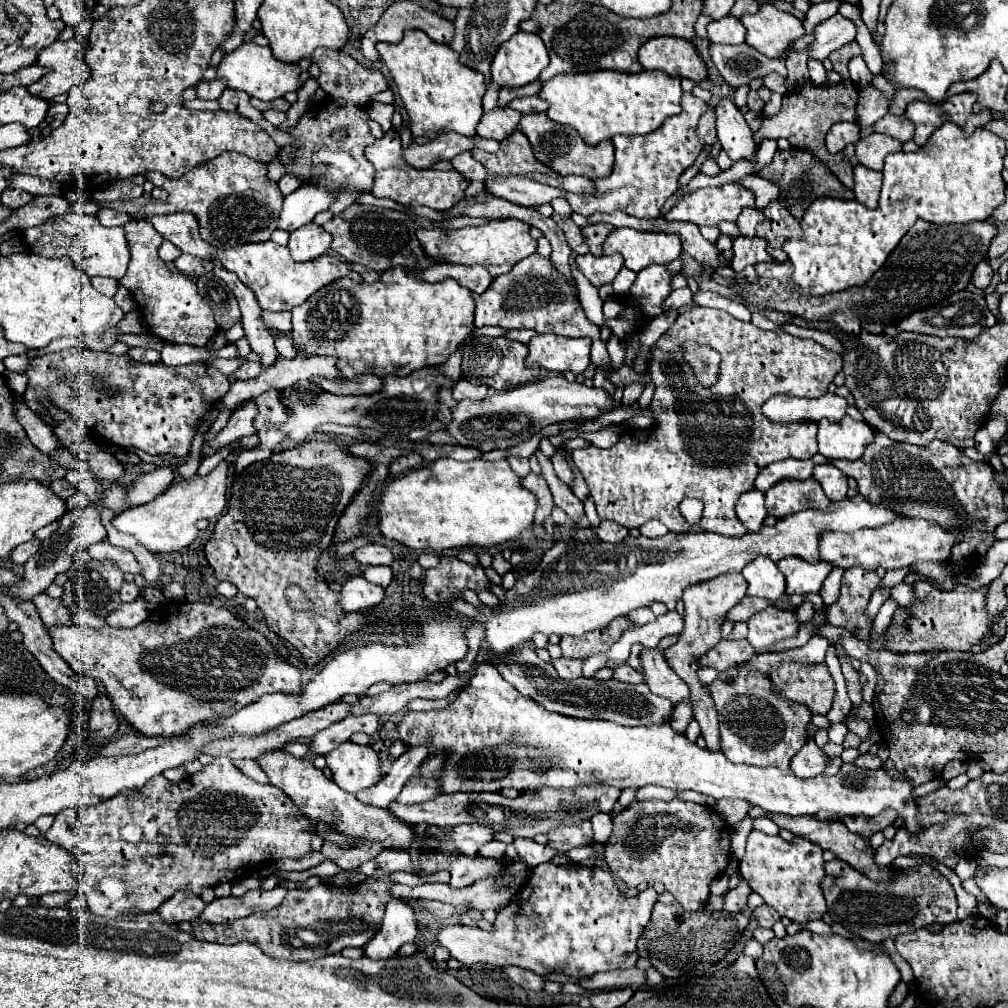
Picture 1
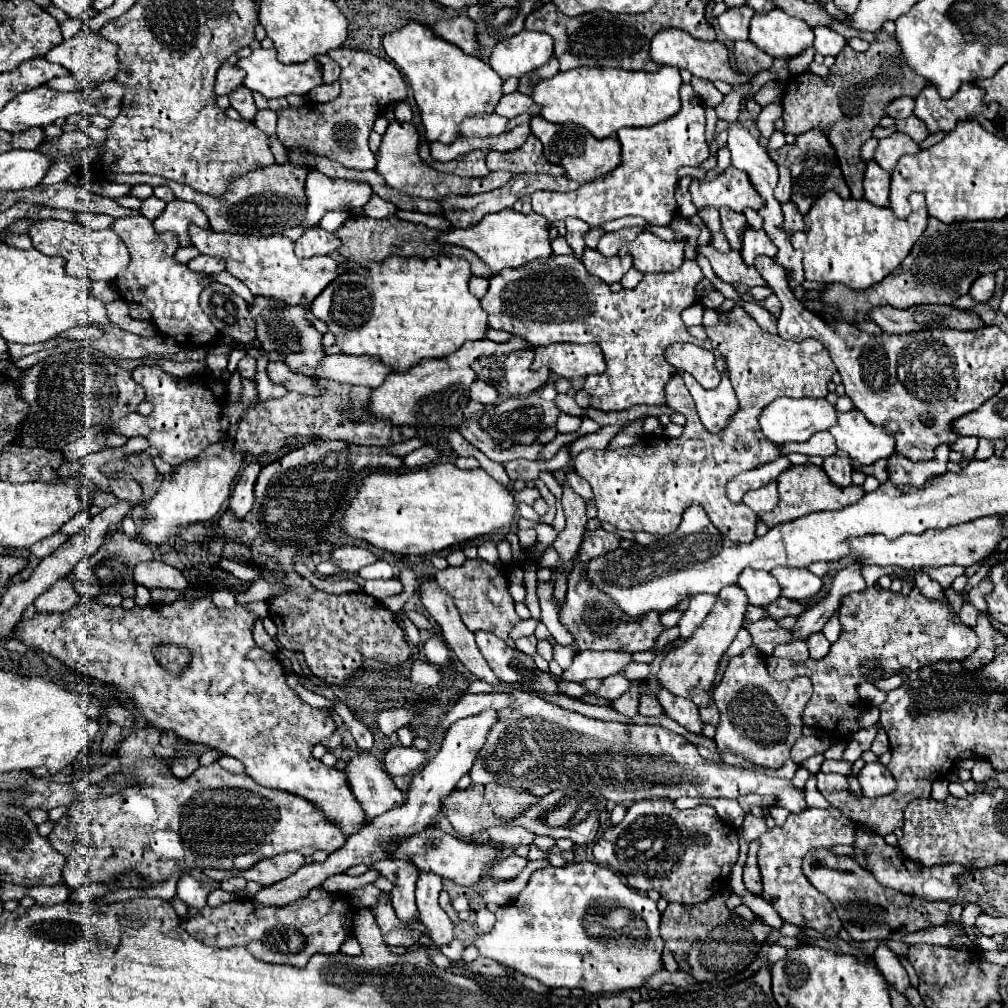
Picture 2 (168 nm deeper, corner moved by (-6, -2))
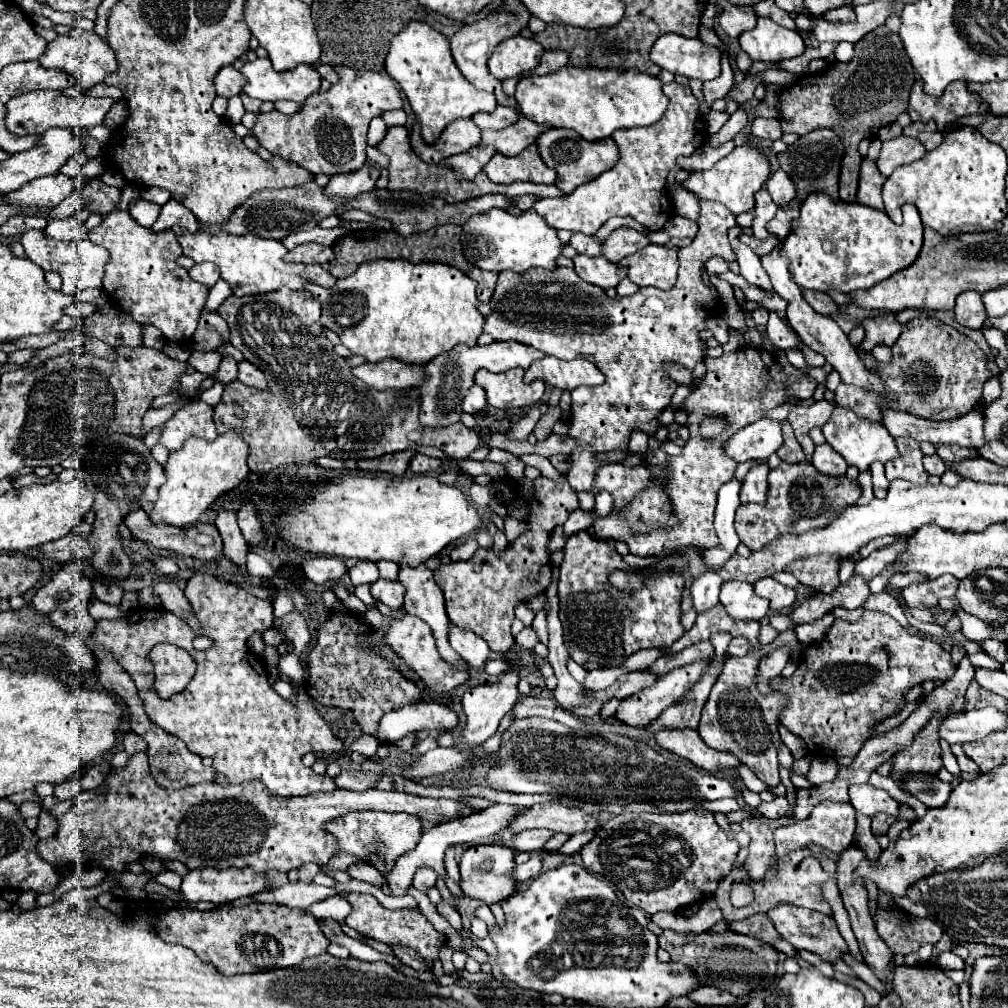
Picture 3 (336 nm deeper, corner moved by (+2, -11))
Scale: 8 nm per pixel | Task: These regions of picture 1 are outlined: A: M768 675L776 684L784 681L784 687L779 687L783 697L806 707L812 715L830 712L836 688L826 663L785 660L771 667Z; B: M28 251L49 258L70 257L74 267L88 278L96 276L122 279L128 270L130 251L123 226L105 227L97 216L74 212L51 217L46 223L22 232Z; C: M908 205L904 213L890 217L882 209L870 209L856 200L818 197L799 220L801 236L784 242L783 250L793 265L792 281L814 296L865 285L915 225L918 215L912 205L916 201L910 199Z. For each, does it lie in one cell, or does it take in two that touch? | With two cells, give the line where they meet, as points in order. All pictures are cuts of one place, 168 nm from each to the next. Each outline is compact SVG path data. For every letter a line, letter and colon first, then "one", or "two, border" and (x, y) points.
A: one
B: one
C: one

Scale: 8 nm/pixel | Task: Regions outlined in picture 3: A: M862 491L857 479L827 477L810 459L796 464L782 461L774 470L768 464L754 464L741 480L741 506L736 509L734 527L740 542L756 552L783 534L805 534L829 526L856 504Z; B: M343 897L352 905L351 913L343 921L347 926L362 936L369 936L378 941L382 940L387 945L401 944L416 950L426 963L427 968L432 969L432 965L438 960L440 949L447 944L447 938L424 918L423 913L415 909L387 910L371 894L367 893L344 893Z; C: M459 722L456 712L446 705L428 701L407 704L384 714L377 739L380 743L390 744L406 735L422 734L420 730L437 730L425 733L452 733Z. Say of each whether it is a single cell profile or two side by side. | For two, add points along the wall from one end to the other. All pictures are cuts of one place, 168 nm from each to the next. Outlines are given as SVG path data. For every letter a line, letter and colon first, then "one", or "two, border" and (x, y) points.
A: two, border (770, 470), (766, 479), (765, 501), (763, 503), (750, 502), (741, 505)
B: one
C: one

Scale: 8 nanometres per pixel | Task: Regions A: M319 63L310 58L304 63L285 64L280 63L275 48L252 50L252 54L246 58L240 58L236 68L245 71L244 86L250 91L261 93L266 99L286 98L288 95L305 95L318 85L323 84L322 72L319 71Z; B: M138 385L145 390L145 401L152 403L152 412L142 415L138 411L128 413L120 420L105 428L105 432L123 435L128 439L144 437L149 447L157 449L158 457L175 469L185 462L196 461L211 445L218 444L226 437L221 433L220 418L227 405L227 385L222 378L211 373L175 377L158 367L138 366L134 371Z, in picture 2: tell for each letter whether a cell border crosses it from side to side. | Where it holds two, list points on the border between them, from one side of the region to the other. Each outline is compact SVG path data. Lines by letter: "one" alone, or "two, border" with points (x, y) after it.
A: one
B: one

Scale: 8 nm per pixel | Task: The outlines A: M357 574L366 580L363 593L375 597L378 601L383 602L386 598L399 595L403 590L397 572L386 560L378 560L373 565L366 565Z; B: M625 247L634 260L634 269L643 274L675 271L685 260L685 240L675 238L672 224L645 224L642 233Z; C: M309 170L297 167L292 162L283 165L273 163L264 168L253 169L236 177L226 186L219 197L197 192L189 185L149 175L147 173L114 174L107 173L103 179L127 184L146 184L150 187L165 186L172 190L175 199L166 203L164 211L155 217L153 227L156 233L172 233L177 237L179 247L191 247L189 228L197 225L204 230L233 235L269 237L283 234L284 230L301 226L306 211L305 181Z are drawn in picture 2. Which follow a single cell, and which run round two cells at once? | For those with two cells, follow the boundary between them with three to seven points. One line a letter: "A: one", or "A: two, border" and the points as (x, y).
A: two, border (396, 576), (386, 579), (366, 580)
B: two, border (643, 230), (648, 230), (668, 240), (675, 240)
C: two, border (175, 199), (179, 198), (193, 202), (204, 213), (207, 224), (211, 229)

